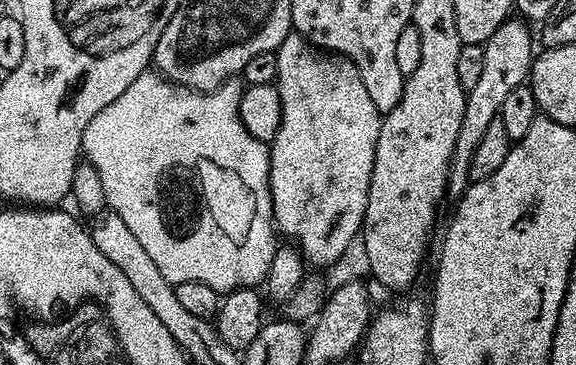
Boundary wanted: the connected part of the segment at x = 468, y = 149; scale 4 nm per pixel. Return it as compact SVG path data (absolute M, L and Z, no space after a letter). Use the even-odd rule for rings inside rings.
M509 17L503 25L485 41L484 45L484 63L482 74L478 80L478 85L470 89L464 96L464 112L462 113L462 126L458 129L458 141L454 141L454 153L452 154L452 164L448 166L448 189L447 198L452 201L459 200L469 185L468 174L470 173L470 161L474 161L474 149L478 149L479 142L482 141L486 129L490 129L490 121L499 119L502 104L506 102L506 97L510 94L510 89L518 89L529 82L532 73L532 60L534 50L532 51L532 39L534 43L534 31L528 27L529 24L520 17Z

